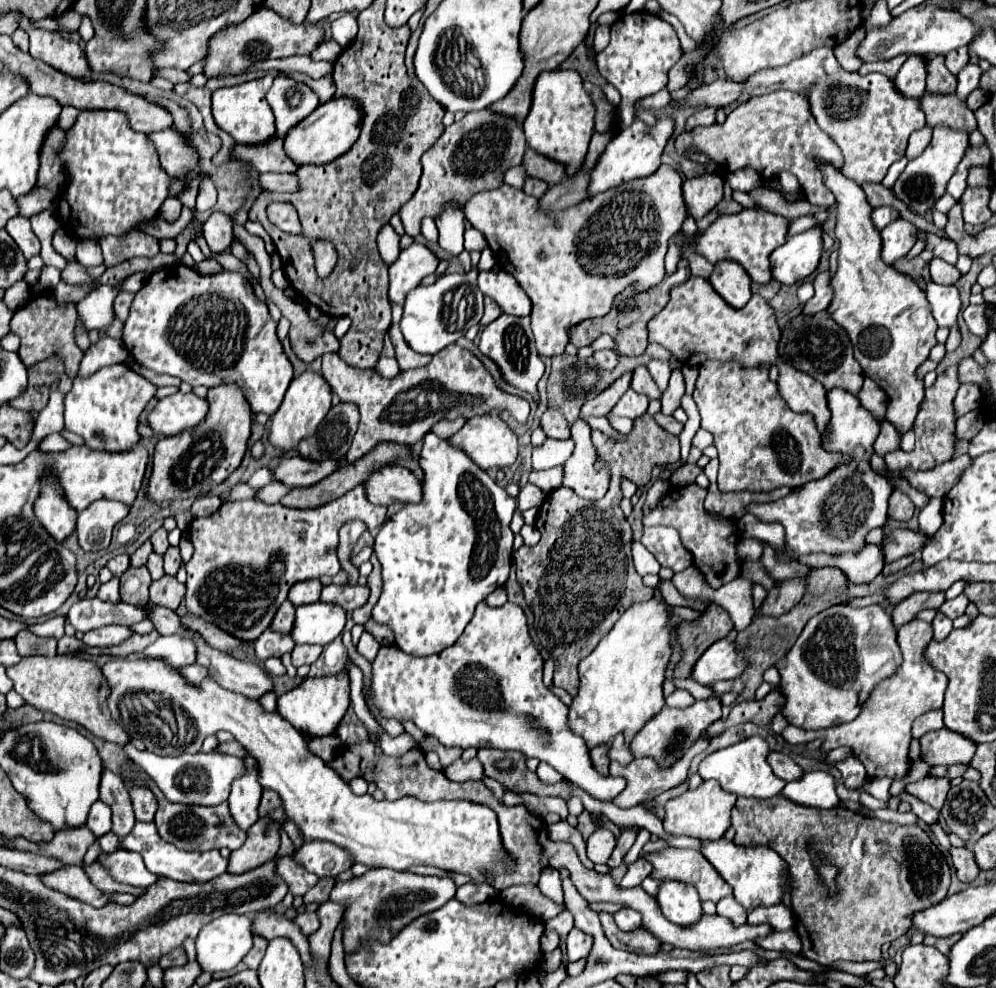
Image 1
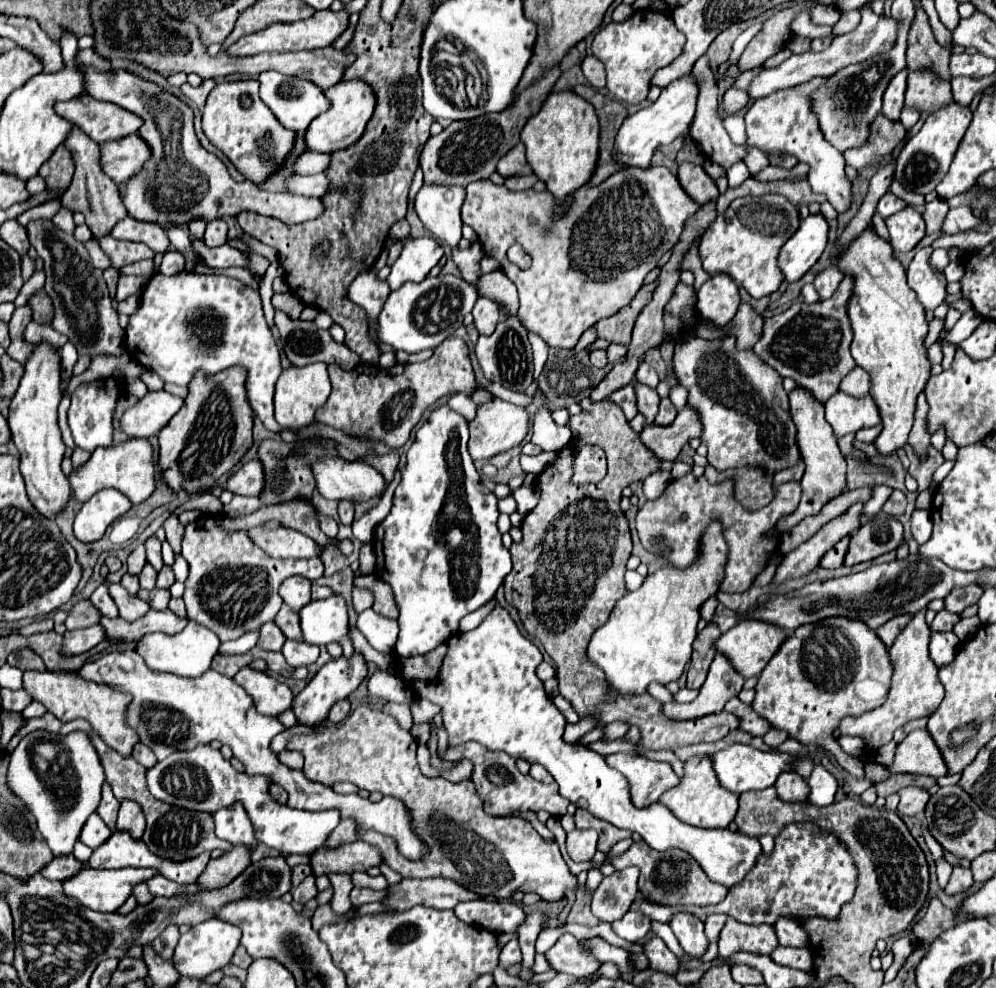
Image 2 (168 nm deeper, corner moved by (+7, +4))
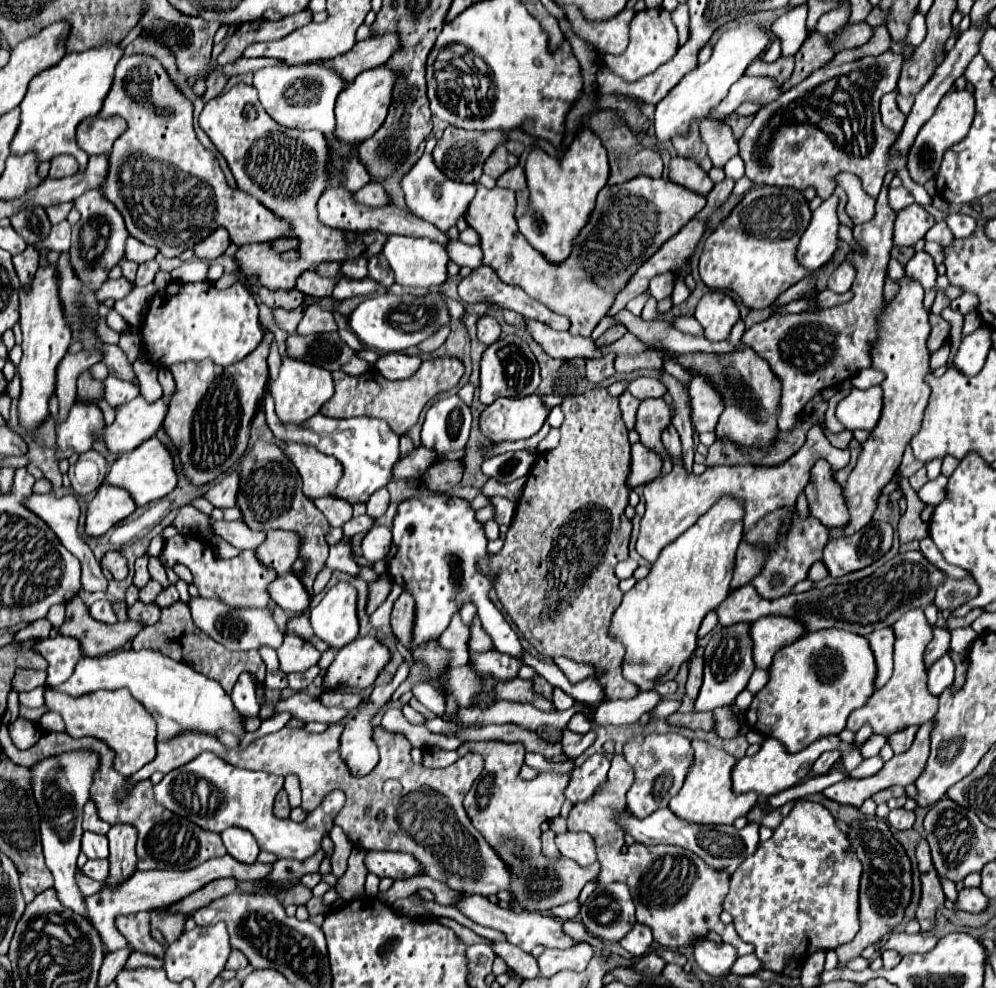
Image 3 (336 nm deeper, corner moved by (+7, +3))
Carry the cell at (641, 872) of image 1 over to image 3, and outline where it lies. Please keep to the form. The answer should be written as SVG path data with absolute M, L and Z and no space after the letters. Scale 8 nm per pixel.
M625 883L597 885L581 907L585 929L603 941L621 941L635 923L635 905Z

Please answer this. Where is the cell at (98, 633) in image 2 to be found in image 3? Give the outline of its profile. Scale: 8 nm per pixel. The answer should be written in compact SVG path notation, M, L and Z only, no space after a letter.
M63 635L47 637L47 639L37 641L37 645L33 649L39 655L43 655L47 665L49 665L47 679L45 679L49 687L57 687L65 679L69 679L75 663L81 659L79 641L73 637L63 637Z

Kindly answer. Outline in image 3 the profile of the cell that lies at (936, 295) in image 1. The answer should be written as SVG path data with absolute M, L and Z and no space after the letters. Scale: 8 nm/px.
M919 251L915 253L909 263L905 265L905 271L909 277L917 279L923 289L933 289L935 287L935 279L937 279L937 269L935 269L935 263L933 263L933 257L927 255L925 251Z

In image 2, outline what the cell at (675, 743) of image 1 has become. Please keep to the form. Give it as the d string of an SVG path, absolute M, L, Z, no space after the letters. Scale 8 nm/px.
M717 654L705 684L701 686L699 696L689 704L665 704L663 714L673 720L689 720L689 718L701 718L707 714L721 712L729 698L737 696L741 692L745 678L733 670L733 666Z

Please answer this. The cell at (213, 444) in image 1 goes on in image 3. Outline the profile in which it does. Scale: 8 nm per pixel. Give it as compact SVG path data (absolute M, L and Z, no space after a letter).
M265 329L261 347L229 367L221 367L213 361L175 363L171 367L175 377L175 393L169 399L169 411L163 425L169 439L179 449L183 473L195 485L215 481L245 453L251 419L259 407L269 377L267 355L271 341L273 333Z

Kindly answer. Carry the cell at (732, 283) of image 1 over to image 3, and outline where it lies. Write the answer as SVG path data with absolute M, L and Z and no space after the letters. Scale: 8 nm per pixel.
M709 291L701 297L695 319L701 323L705 339L725 341L729 339L733 325L739 321L739 309L729 295L721 291Z

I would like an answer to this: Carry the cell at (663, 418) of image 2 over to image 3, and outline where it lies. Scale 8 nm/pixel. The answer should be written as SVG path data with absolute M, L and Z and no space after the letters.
M669 425L667 431L663 431L663 445L665 445L671 459L681 457L681 441L679 441L679 433L675 431L673 425Z

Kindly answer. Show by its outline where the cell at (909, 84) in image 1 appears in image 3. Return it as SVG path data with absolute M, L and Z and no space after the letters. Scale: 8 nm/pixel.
M897 91L887 93L887 95L881 97L881 119L883 119L883 125L885 125L885 127L889 127L889 129L901 133L901 129L903 129L907 117L899 111L899 107L897 107L897 103L895 103L895 95L897 95Z

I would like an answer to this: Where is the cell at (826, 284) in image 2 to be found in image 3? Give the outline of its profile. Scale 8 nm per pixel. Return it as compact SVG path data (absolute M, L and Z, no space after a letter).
M845 261L833 271L833 275L829 277L829 285L827 287L831 291L835 291L835 293L845 293L845 291L851 289L853 279L855 279L855 267L849 261Z

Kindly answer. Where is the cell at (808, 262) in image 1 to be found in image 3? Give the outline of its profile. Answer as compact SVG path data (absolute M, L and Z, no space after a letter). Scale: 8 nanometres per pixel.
M831 195L823 201L811 217L811 223L801 237L797 259L809 271L815 271L831 261L835 251L839 249L839 219L837 219L837 205L839 197Z

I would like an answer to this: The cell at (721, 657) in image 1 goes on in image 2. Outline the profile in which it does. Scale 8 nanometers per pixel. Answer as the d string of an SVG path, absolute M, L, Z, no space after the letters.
M739 620L731 630L727 630L725 634L721 634L715 642L713 648L715 652L723 654L731 666L743 676L743 678L751 678L751 676L759 676L761 670L765 668L765 664L771 660L771 656L777 652L777 648L781 646L781 642L785 640L785 632L777 626L771 626L767 622L761 620Z

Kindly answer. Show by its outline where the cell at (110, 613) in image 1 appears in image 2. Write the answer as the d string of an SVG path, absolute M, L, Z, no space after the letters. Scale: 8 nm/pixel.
M77 600L73 608L67 612L65 626L69 630L79 630L79 628L95 626L99 622L101 622L101 612L97 610L97 606L93 606L93 602L89 600Z

